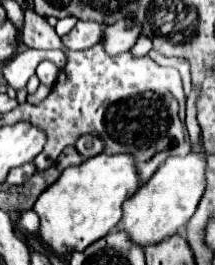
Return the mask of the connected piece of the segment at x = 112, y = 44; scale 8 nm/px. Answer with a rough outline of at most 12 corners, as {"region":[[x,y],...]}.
{"region":[[119,20],[105,28],[105,52],[117,56],[137,42],[141,26]]}

